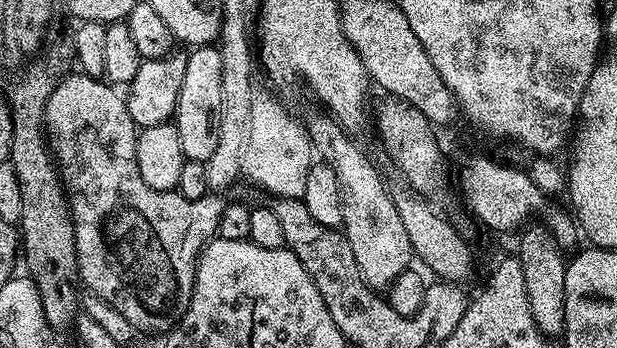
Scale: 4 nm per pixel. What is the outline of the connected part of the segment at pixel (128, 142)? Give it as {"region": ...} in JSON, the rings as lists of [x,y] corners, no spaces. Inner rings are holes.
{"region":[[[85,73],[77,74],[70,75],[67,79],[66,76],[61,78],[57,86],[54,87],[52,97],[48,97],[44,130],[50,144],[50,153],[54,156],[54,162],[58,164],[58,174],[62,176],[62,188],[66,190],[70,200],[70,216],[74,222],[74,232],[76,233],[78,278],[81,286],[89,294],[96,297],[104,297],[104,301],[108,301],[108,305],[112,305],[112,309],[116,309],[124,317],[124,321],[128,321],[134,326],[135,332],[169,332],[188,309],[190,298],[192,297],[192,289],[194,288],[194,274],[198,268],[198,257],[211,236],[217,232],[218,222],[224,213],[227,200],[218,193],[208,193],[203,199],[189,199],[181,195],[176,189],[173,191],[157,191],[152,189],[152,185],[144,185],[144,181],[140,177],[140,169],[136,165],[136,141],[138,140],[140,128],[132,121],[132,113],[128,113],[128,105],[125,98],[119,92],[117,95],[114,92],[117,90],[109,82],[103,81],[101,78]]]}

